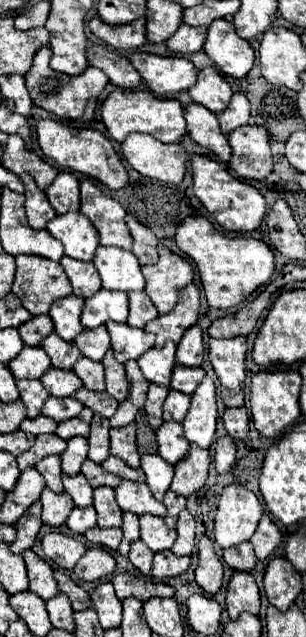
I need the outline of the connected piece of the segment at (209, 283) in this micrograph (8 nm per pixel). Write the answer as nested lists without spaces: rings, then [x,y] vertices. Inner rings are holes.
[[[186,217],[178,225],[174,239],[178,249],[196,263],[210,307],[230,309],[242,303],[258,287],[266,285],[274,273],[274,255],[264,241],[252,237],[226,237],[216,231],[206,217]]]

